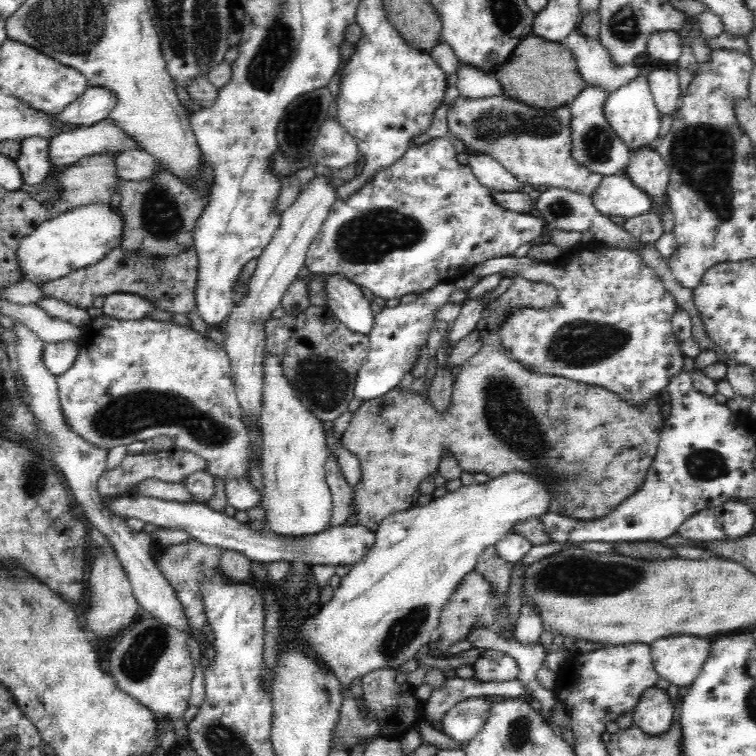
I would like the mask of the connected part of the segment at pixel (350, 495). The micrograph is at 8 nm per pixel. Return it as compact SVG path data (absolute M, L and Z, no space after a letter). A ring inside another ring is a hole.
M331 448L325 462L325 471L326 482L333 500L333 511L326 524L326 529L329 529L344 524L346 518L352 514L352 510L357 510L357 508L354 504L354 489L343 477L337 458Z

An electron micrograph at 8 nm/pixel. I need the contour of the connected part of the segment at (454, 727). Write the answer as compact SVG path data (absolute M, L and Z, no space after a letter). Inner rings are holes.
M487 697L469 698L458 702L445 714L444 734L459 742L471 741L489 717L493 703Z

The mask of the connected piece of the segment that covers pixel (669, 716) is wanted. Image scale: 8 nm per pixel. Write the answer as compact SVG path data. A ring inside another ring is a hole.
M657 687L645 689L634 707L633 726L650 736L662 736L673 726L673 710L666 691Z

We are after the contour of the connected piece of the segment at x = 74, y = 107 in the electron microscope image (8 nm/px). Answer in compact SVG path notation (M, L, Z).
M87 86L82 96L68 104L57 117L73 129L90 127L109 117L116 105L116 95L102 87Z

